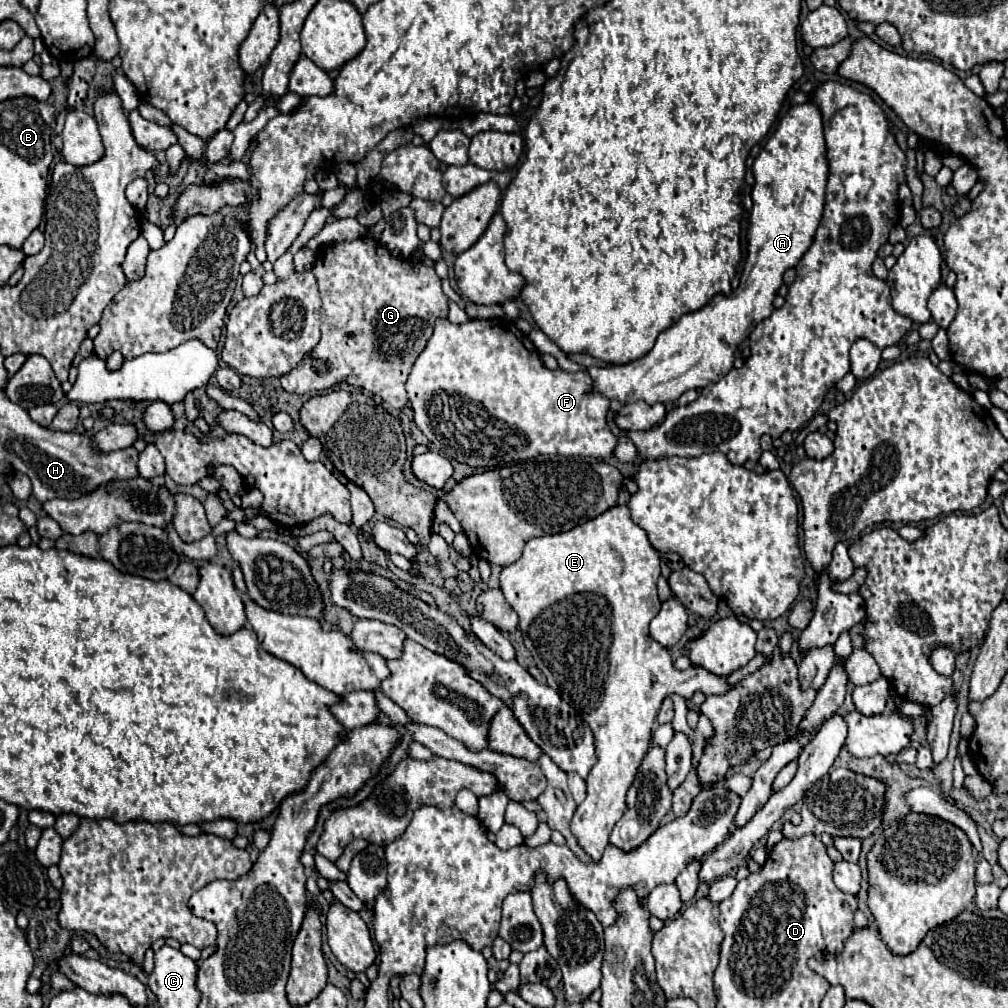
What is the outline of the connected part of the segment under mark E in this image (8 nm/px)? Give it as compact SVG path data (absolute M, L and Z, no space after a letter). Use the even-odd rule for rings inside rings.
M615 505L567 533L531 539L525 545L523 555L515 563L503 567L499 575L499 589L519 615L523 643L533 655L535 665L545 675L547 685L581 715L595 735L599 761L587 777L587 797L571 819L573 835L593 861L605 851L611 829L627 809L625 795L649 749L661 701L675 691L681 691L681 697L689 699L697 691L703 695L725 695L735 687L727 683L727 677L709 673L703 667L689 667L685 671L675 669L667 649L649 637L649 621L657 615L657 609L661 609L657 597L657 579L661 575L659 563L659 553L651 547L647 533L631 521L629 509L625 505Z

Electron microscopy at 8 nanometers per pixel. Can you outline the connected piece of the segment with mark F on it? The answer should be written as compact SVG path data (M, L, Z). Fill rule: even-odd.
M437 319L435 321L435 331L433 337L429 339L427 347L423 349L423 353L417 357L413 371L407 379L407 395L409 395L409 405L413 409L413 421L415 425L421 429L421 433L449 459L457 459L459 463L467 463L471 467L485 467L485 469L495 469L495 467L503 467L503 465L513 465L521 459L529 459L529 457L537 457L537 455L565 455L565 457L577 457L577 455L585 455L585 457L597 457L597 459L605 459L615 451L617 445L617 435L611 433L609 425L607 425L607 403L603 401L601 393L595 393L591 387L591 377L587 371L577 371L577 373L567 373L561 369L547 369L541 363L539 351L535 349L535 345L531 343L531 339L519 331L515 327L515 323L511 319L487 319L487 321L479 321L479 319L469 319L465 323L453 325L449 319Z

